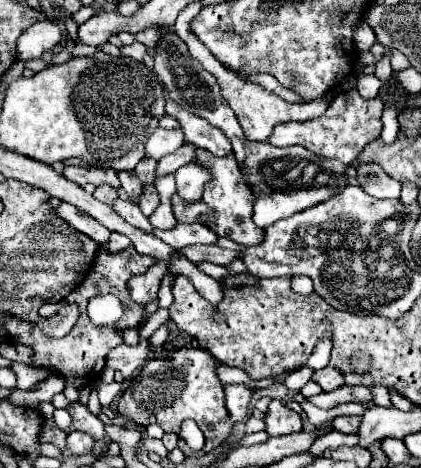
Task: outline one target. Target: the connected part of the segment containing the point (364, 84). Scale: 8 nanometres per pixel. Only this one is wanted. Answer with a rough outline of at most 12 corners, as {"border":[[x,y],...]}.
{"border":[[360,75],[356,89],[366,99],[376,97],[382,83],[374,75]]}

